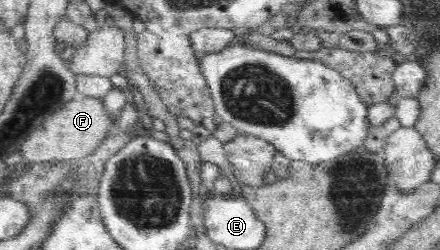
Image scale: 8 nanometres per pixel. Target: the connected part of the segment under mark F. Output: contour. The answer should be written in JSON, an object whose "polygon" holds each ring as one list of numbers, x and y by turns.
{"polygon":[[84,97,82,101,69,101,64,107,45,118,41,127,33,131,19,151,23,154,25,165,35,162,76,162,87,157,108,137,114,123,111,114,105,110,103,98]]}

